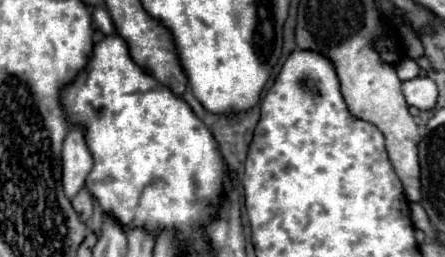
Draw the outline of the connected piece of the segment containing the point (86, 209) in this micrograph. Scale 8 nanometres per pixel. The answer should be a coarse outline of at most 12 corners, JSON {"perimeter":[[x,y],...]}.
{"perimeter":[[83,188],[73,200],[81,222],[87,224],[93,214],[91,194]]}

